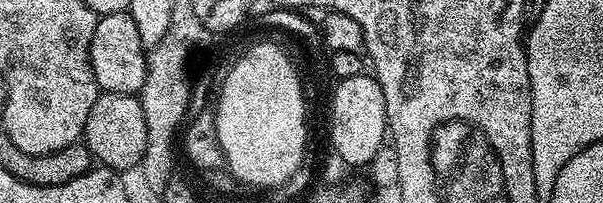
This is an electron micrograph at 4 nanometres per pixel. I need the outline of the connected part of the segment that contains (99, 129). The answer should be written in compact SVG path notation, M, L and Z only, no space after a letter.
M117 92L100 93L99 99L89 112L89 120L85 120L82 141L90 152L92 159L100 167L124 172L142 163L145 156L147 133L145 132L145 112L141 112L141 104L134 94L118 94Z

